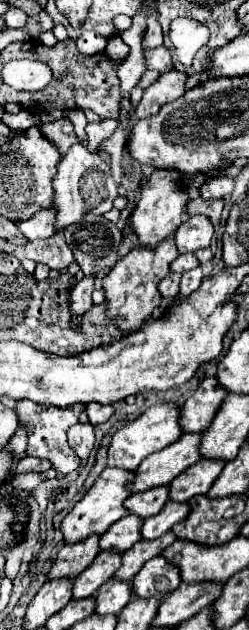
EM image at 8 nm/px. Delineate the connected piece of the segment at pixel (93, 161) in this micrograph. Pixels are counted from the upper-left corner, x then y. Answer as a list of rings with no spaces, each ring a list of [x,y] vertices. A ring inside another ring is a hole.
[[[74,144],[58,164],[58,174],[54,178],[54,208],[56,208],[56,232],[82,220],[88,212],[106,214],[114,200],[118,198],[118,186],[110,174],[110,166],[94,152],[88,152],[82,144]]]

